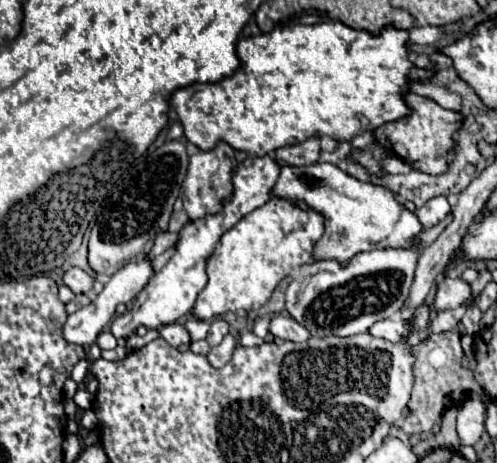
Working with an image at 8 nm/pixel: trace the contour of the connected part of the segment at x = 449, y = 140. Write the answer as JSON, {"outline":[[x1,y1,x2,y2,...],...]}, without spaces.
{"outline":[[409,92,405,96,407,106,413,110,409,116,383,124,373,134,375,138,385,146,391,148,399,158,413,164,417,170,427,174,443,174,449,168,449,154,455,150,455,138,453,134,461,128,463,116,459,112,451,112,441,108,437,102,423,98,419,94]]}

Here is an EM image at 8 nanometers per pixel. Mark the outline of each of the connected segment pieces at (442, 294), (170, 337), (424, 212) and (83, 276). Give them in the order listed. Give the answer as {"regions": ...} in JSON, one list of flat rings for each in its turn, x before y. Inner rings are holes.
{"regions":[[[443,276,439,278,437,284,437,294,433,300,433,308,435,310,449,310,449,308,459,308,465,302,477,304,479,298,473,300,473,292,471,292,471,284,467,284,463,278,449,278]],[[167,324,163,328,159,328,159,334,171,344,171,346,181,346,181,344,189,344,191,338,189,338,189,332,185,330,183,324]],[[437,196,437,198,431,198,427,204,423,204,423,208,419,208,415,212,415,216,419,218,419,222,423,224,425,230,437,226,441,220,445,220,445,216,451,212,449,208,449,202,447,198,443,196]],[[69,268,63,276,65,286,69,286,75,294,89,294,93,288,93,278,81,268]]]}

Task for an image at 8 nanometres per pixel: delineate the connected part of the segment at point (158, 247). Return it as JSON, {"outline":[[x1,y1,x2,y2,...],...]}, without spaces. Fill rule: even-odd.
{"outline":[[161,232,161,234,155,238,155,244,153,244,153,248,149,250,147,258,153,260,155,256,159,256,159,254,163,254,165,250,173,248,177,242,179,242,179,234,173,234,173,232]]}

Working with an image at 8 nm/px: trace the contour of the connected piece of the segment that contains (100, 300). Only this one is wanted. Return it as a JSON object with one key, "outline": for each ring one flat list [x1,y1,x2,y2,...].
{"outline":[[143,258,139,262,129,262,127,266,123,266,119,272,115,272,111,276,111,280,105,284,101,294,91,304,79,308,75,314,69,314,69,318,63,326,63,338,67,342,73,342,73,344,91,346,97,340,99,332,105,328,105,324,109,324,109,320,115,316,117,304,131,304,133,298,147,286,147,282,151,278,153,278,153,268,151,268,151,262,147,258]]}

